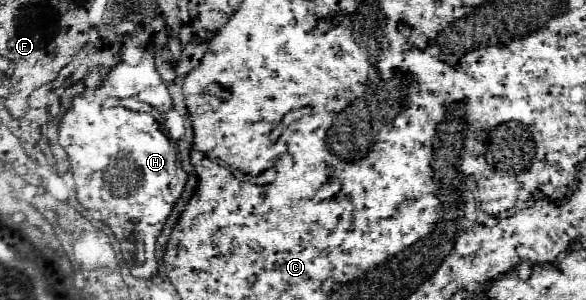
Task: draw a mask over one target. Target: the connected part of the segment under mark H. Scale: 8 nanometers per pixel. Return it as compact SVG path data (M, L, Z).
M147 44L143 58L137 66L129 66L127 62L119 62L117 66L111 68L111 72L107 74L105 82L93 90L91 100L87 100L85 96L75 96L71 100L69 110L61 116L59 122L59 144L65 148L69 162L71 162L71 172L77 184L77 200L83 208L87 210L101 210L105 212L105 222L109 220L109 216L121 216L125 220L133 222L133 230L131 232L141 232L143 236L143 250L139 250L139 258L129 258L129 266L131 266L131 274L137 278L151 278L157 272L157 260L155 260L155 242L157 236L161 234L167 216L171 214L175 202L179 200L179 196L183 194L185 182L187 182L187 172L181 166L179 160L179 152L177 152L177 144L173 138L169 138L167 134L161 134L163 124L145 112L135 112L135 110L125 110L121 106L107 106L109 98L137 98L147 102L149 106L153 106L157 112L167 112L173 106L173 100L169 96L167 86L163 84L157 66L153 62L153 46Z

